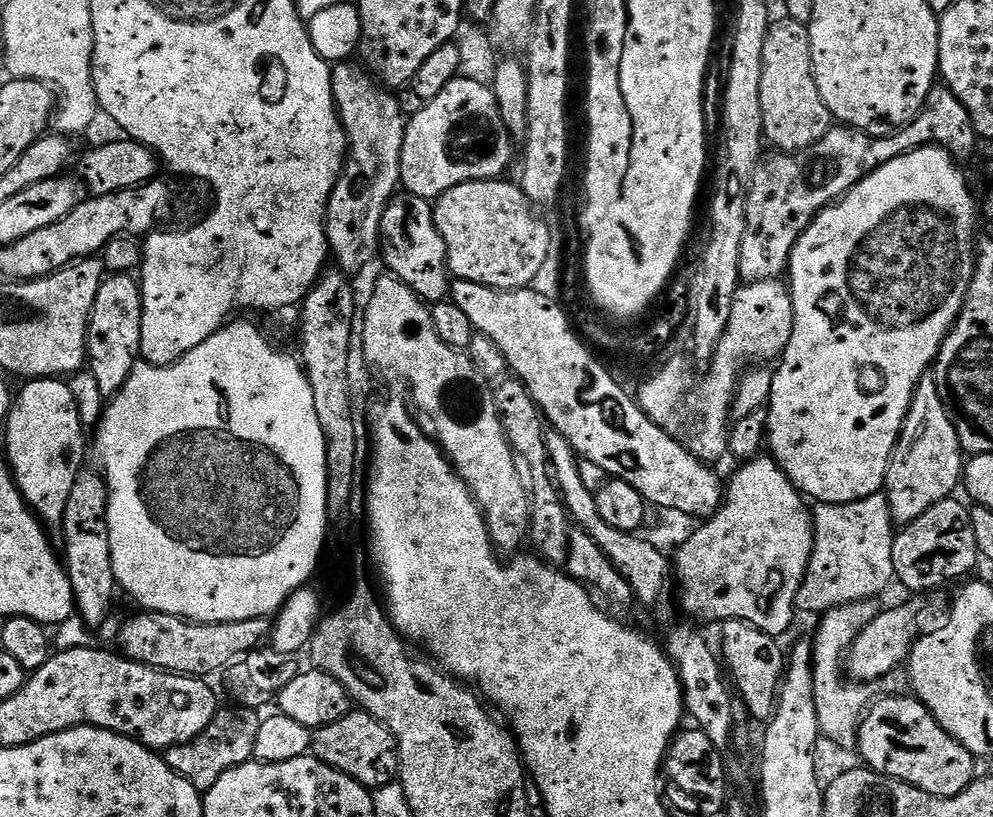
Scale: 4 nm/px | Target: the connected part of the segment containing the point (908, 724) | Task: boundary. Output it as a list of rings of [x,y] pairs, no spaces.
[[[888,696],[867,709],[866,715],[860,722],[858,737],[858,753],[867,767],[878,774],[889,776],[895,780],[906,782],[918,790],[926,790],[926,794],[935,796],[957,796],[971,786],[977,775],[977,757],[957,742],[948,731],[940,725],[928,712],[928,707],[919,700],[908,696]]]

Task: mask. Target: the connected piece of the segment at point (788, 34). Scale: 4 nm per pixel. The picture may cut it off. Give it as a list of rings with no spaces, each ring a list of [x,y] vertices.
[[[781,18],[768,29],[766,50],[762,50],[762,118],[765,141],[789,154],[814,146],[834,126],[832,111],[818,94],[807,24]]]

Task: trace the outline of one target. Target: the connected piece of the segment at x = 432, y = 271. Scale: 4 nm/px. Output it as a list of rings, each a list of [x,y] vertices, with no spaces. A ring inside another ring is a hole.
[[[407,194],[394,195],[381,218],[380,247],[382,260],[384,258],[384,264],[388,267],[385,269],[408,285],[421,300],[439,302],[449,295],[446,242],[442,242],[442,234],[438,234],[433,201]]]

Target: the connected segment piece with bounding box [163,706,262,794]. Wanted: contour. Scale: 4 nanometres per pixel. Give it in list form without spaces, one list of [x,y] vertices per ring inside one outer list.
[[[239,706],[221,707],[216,717],[194,738],[185,744],[179,744],[167,749],[163,753],[164,760],[170,766],[170,770],[177,772],[190,786],[203,794],[226,774],[226,770],[234,770],[238,766],[249,763],[254,757],[254,741],[258,738],[260,729],[261,713],[254,708],[243,708]]]

